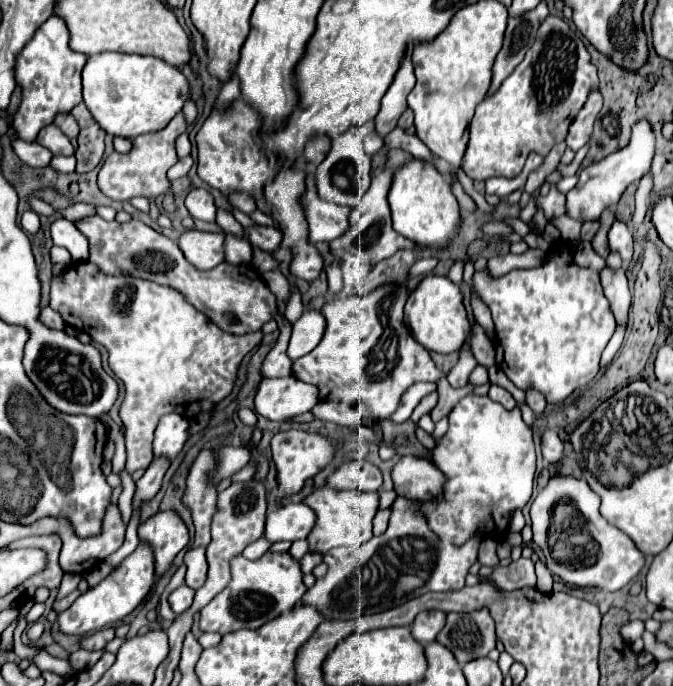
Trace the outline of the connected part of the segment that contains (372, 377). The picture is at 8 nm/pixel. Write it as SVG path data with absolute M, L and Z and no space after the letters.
M389 284L365 296L329 300L321 308L327 320L325 336L313 352L293 362L293 376L315 384L321 400L329 400L333 390L355 388L355 394L371 408L375 422L389 418L409 386L417 382L437 382L445 376L433 366L427 352L417 352L425 348L411 338L409 328L403 322L407 294L405 286Z

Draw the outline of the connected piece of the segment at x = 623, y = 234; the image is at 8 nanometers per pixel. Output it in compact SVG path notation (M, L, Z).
M615 220L615 224L609 230L609 248L611 250L619 250L619 254L621 254L621 258L623 258L625 264L633 256L633 238L631 238L631 232L619 220Z

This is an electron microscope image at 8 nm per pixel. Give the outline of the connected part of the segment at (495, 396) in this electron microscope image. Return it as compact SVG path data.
M491 384L491 390L489 390L489 398L493 400L493 402L499 402L499 404L503 404L505 408L515 408L517 406L517 402L515 402L515 398L505 390L505 388L501 388L501 386L495 386L495 384Z

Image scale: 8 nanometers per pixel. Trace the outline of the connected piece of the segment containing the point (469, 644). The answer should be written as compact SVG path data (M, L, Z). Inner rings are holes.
M487 608L475 612L447 614L447 624L439 632L437 642L453 652L457 662L463 666L471 660L485 658L495 648L495 622Z

